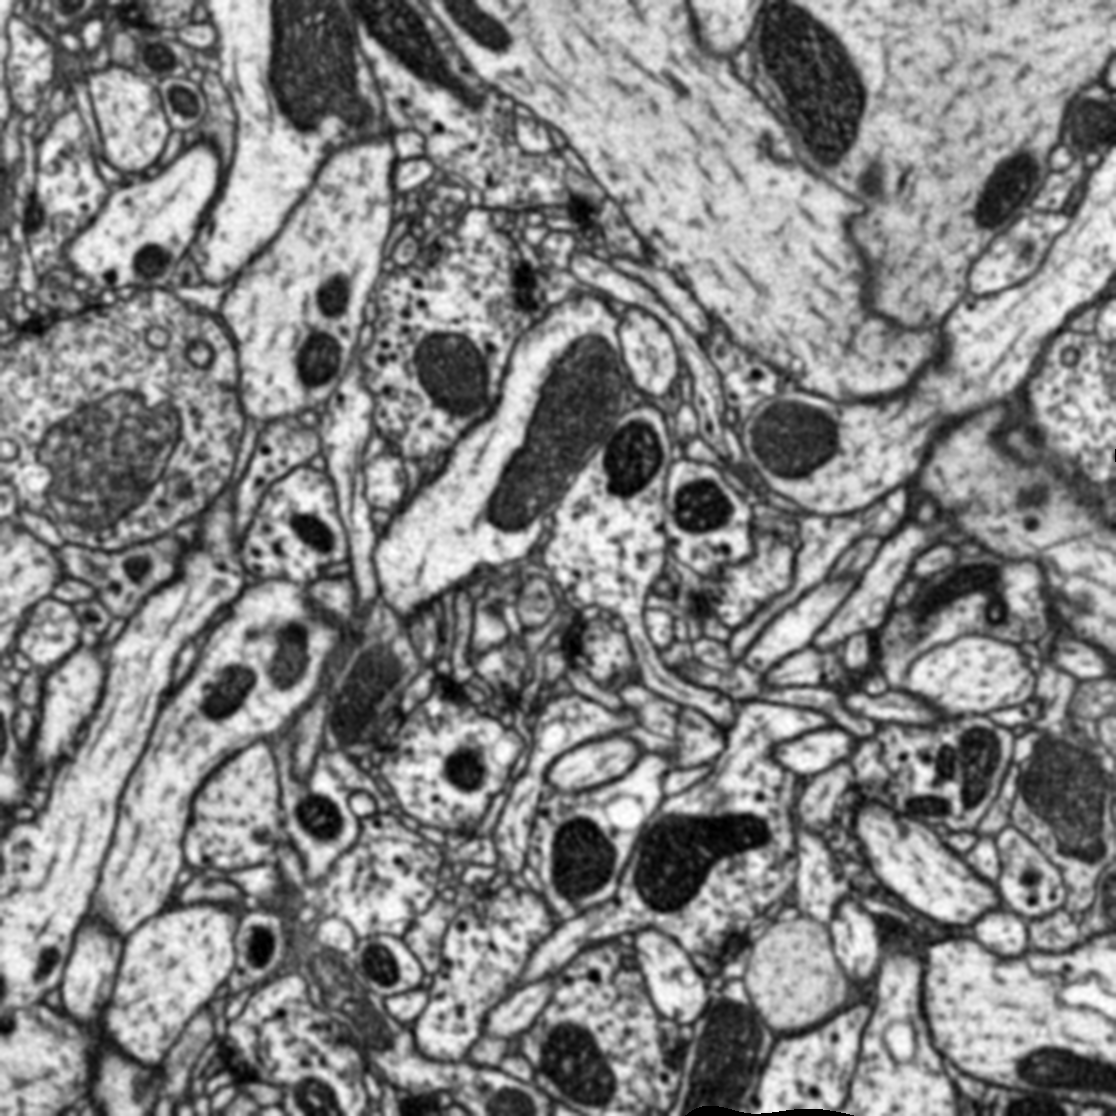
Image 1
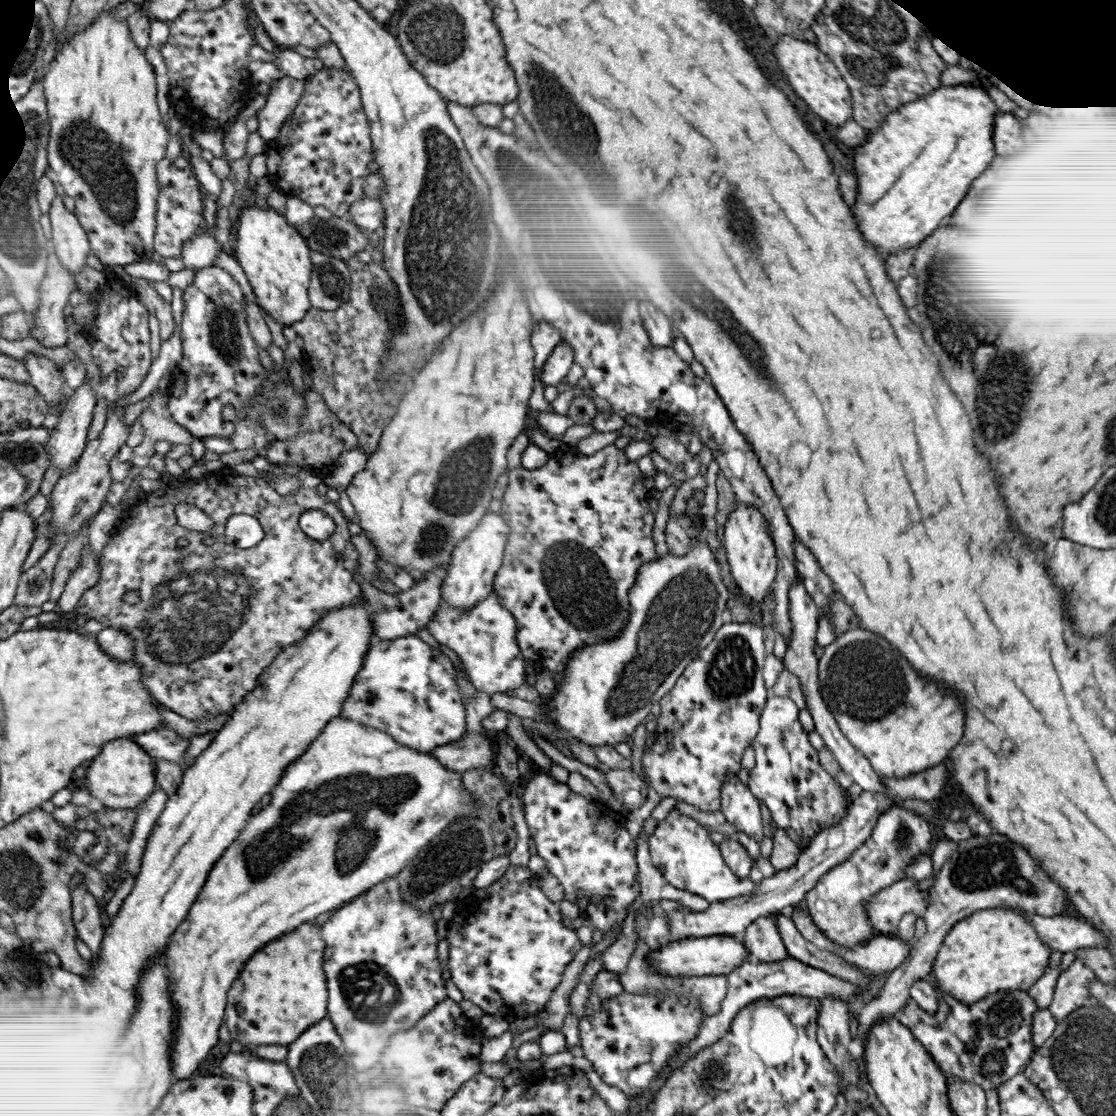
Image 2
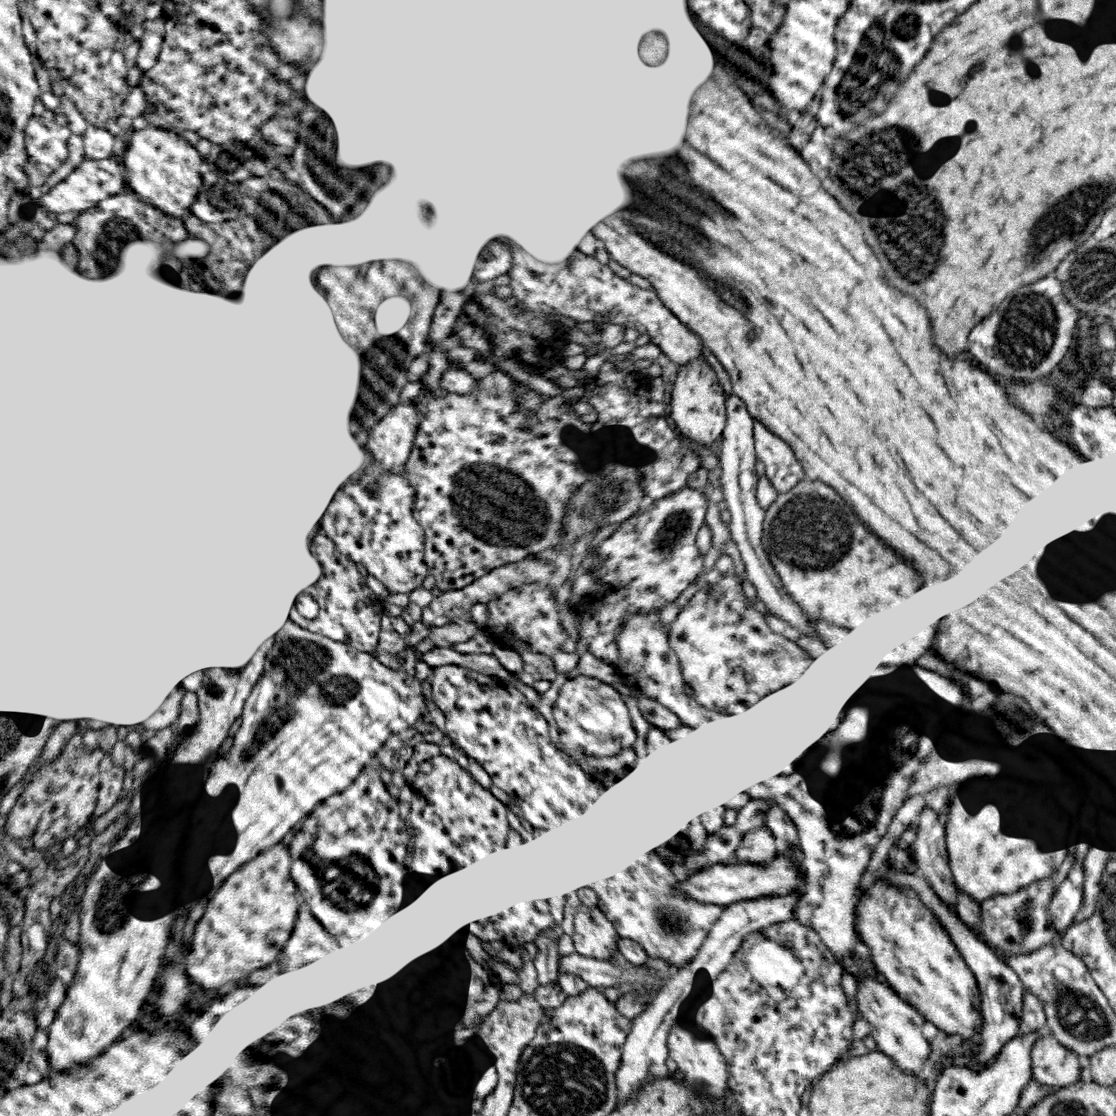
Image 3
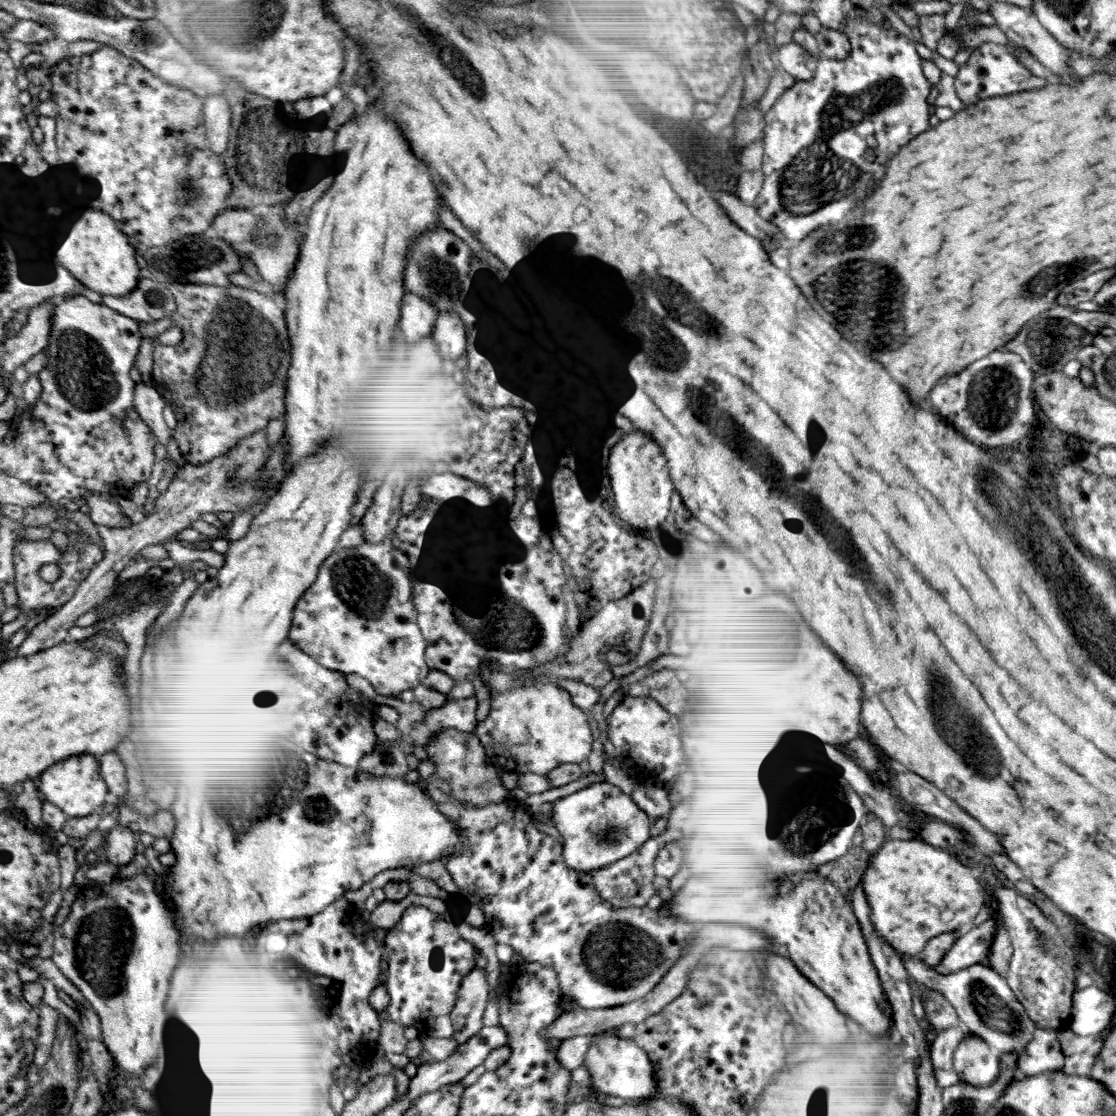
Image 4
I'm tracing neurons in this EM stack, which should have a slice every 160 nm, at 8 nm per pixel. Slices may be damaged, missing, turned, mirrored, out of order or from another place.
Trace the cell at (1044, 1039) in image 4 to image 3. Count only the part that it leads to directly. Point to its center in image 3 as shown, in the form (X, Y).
(1107, 1067)

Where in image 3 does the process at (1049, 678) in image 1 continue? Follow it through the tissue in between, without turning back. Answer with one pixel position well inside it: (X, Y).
(1096, 855)

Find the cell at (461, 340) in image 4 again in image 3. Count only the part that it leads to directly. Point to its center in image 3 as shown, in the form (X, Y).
(491, 259)

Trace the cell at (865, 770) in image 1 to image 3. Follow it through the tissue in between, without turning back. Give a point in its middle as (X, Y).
(1020, 923)

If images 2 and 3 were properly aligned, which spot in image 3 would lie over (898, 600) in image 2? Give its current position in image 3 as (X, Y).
(842, 444)

